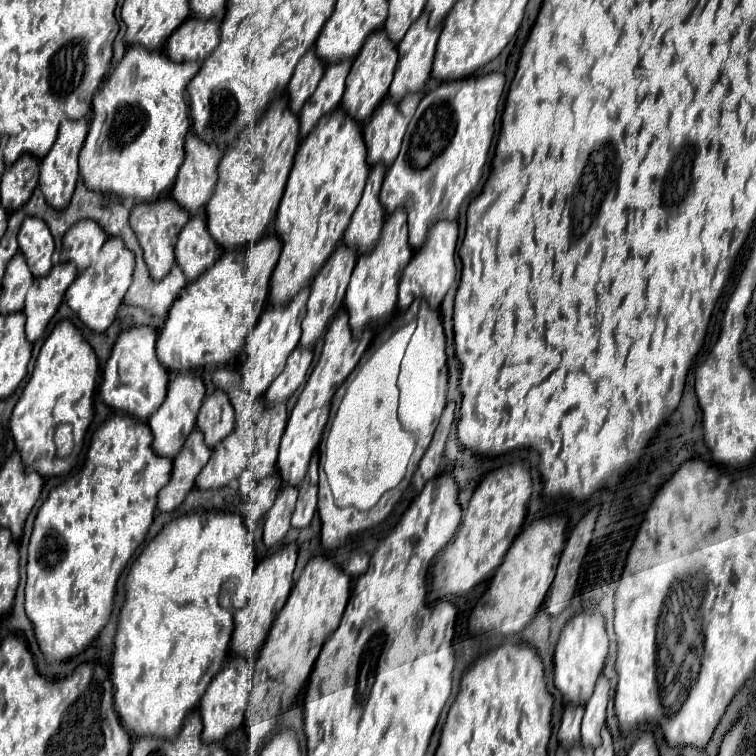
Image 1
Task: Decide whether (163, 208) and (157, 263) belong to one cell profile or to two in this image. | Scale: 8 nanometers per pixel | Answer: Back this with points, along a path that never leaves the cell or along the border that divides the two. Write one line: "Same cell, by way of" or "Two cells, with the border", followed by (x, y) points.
Same cell, by way of (159, 229), (160, 265)

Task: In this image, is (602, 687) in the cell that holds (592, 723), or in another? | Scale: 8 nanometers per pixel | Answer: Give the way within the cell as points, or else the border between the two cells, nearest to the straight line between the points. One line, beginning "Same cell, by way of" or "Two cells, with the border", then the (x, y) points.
Same cell, by way of (596, 718)

